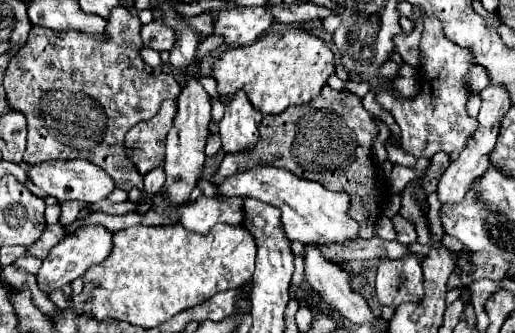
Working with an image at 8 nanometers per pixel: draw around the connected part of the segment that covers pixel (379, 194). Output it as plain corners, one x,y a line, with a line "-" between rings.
325,86
313,102
291,106
289,110
273,116
263,116
259,122
259,142
247,154
225,154
213,184
233,172
247,170
253,164
271,164
287,168
299,178
321,182
327,190
343,190
351,194
351,218
359,222
361,238
371,238
375,224
389,198
389,184
381,176
381,166
371,156
373,140
379,134
377,118
367,112
361,98

